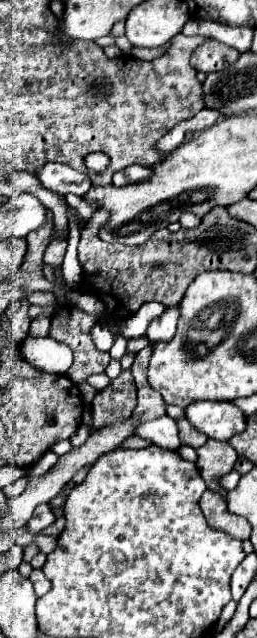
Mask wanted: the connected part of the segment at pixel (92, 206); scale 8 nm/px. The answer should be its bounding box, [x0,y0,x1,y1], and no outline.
[65,193,98,227]

